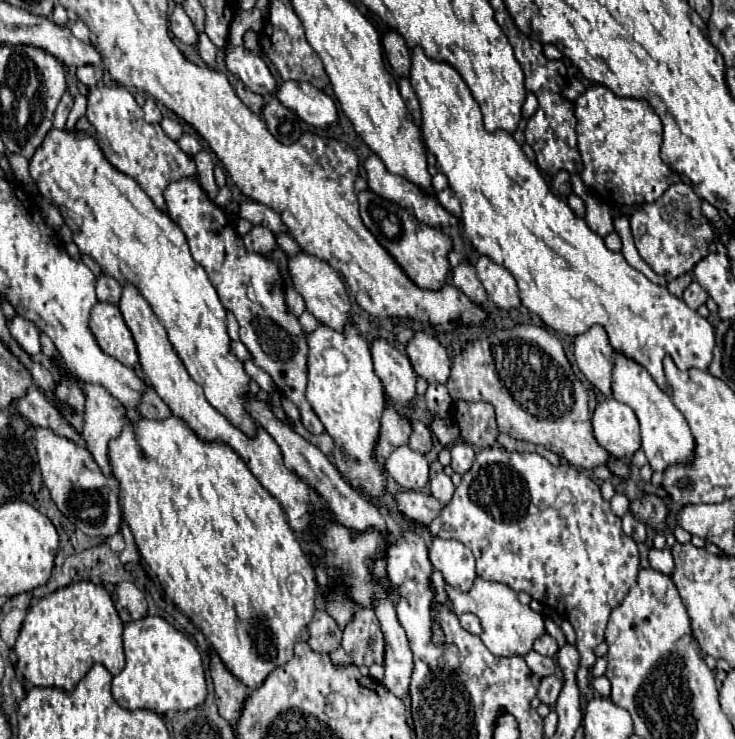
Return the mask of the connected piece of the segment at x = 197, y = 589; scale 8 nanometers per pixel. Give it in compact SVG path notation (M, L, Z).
M170 415L166 419L146 419L140 417L136 421L128 421L122 429L122 435L112 439L108 445L108 457L110 457L110 465L112 465L112 473L120 485L120 505L122 505L122 515L128 521L138 553L140 557L146 561L148 569L152 571L152 575L160 581L162 589L166 591L166 595L174 601L174 605L186 615L190 617L190 621L202 629L204 637L212 643L214 651L218 653L218 657L224 661L224 665L248 687L248 689L256 689L258 685L264 683L264 679L268 677L268 673L272 673L272 669L276 669L280 663L286 663L294 657L294 645L298 641L306 641L308 639L308 621L312 619L312 613L316 611L316 581L314 581L314 569L310 565L310 561L304 557L302 545L298 541L298 537L292 533L286 515L282 513L280 503L260 485L260 481L252 475L252 471L246 467L244 459L226 443L222 441L204 441L200 439L180 417Z

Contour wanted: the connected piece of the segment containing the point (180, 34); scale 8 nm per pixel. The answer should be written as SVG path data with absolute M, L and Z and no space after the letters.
M176 5L174 13L170 15L170 29L172 33L186 45L194 45L196 43L196 31L194 25L190 21L190 17L184 13L182 5Z

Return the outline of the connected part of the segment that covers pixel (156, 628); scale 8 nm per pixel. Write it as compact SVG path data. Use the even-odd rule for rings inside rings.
M144 617L144 619L138 619L138 621L126 623L122 639L124 639L126 665L112 679L112 695L122 709L128 709L128 711L148 709L148 711L162 715L170 709L172 711L188 711L188 709L204 703L206 681L204 681L204 673L202 673L202 659L200 659L196 645L186 635L182 635L178 629L174 629L162 617Z

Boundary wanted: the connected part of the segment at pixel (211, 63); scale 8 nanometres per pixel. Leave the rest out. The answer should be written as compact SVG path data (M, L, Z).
M205 32L200 33L198 36L198 50L200 56L205 61L205 63L212 69L216 70L216 56L217 48L210 41L209 37Z

